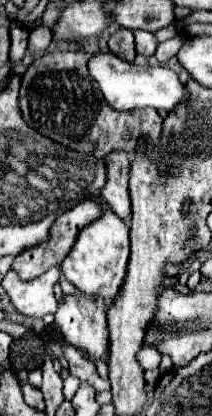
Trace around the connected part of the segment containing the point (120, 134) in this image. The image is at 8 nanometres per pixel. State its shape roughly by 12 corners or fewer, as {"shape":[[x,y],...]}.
{"shape":[[52,52],[22,76],[24,122],[78,152],[136,154],[154,108],[116,112],[88,52]]}

